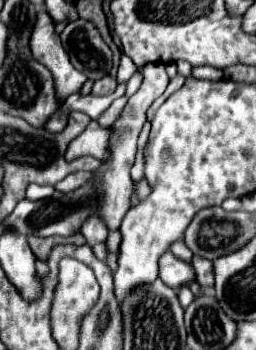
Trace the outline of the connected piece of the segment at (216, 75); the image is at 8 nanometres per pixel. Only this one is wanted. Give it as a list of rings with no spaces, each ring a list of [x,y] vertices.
[[[193,67],[191,77],[195,77],[195,79],[211,79],[211,81],[221,81],[221,79],[223,79],[223,71],[213,69],[213,67]]]

